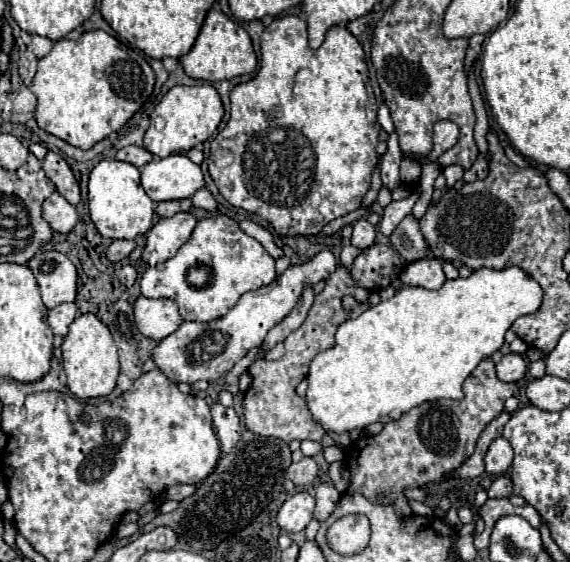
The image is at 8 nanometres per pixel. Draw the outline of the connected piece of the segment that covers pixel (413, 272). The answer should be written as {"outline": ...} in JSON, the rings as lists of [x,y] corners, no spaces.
{"outline":[[[420,259],[418,263],[408,263],[400,275],[404,285],[418,285],[424,289],[440,289],[446,281],[438,259]]]}

